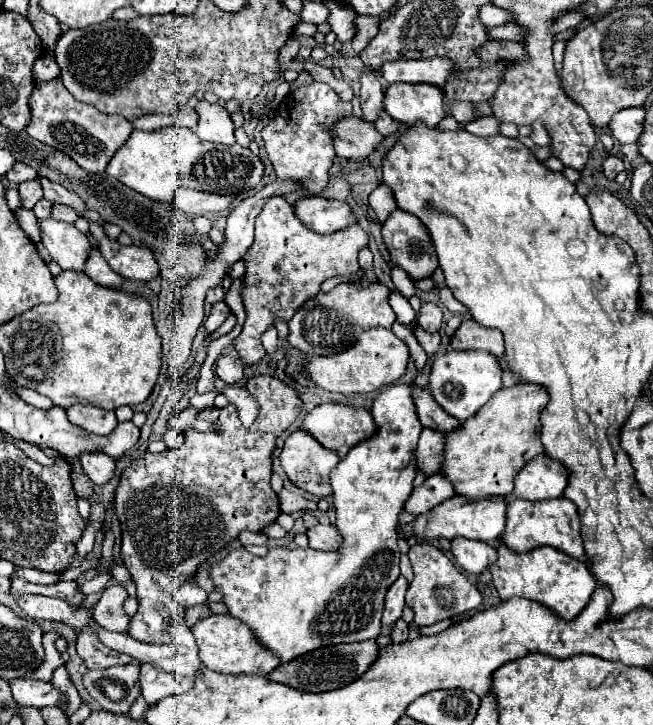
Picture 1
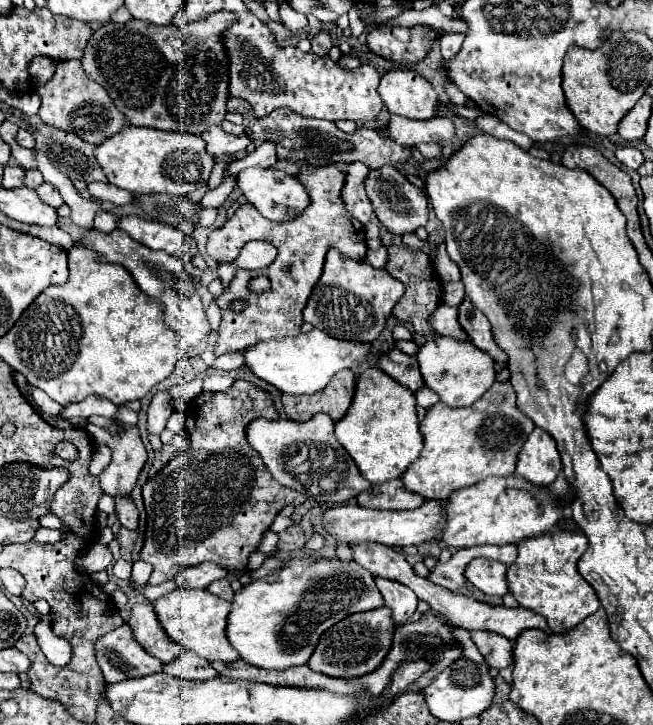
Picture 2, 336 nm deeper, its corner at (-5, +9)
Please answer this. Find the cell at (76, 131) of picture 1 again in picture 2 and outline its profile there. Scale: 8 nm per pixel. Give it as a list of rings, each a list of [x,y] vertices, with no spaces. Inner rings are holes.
[[[78,59],[60,61],[54,77],[48,83],[44,83],[42,87],[38,87],[36,93],[40,95],[40,101],[42,101],[42,105],[38,109],[38,117],[46,125],[74,133],[90,145],[104,143],[108,137],[116,135],[128,123],[126,115],[116,109],[116,105],[112,103],[112,99],[104,91],[104,87],[100,87],[98,83],[94,83],[92,79],[88,79],[84,75]]]

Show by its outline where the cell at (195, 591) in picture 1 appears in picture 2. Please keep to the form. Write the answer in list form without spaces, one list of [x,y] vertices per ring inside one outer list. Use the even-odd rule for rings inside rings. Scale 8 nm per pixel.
[[[200,563],[194,567],[186,567],[176,575],[176,585],[182,589],[206,589],[212,581],[226,577],[226,571],[222,567],[216,567],[216,563]]]

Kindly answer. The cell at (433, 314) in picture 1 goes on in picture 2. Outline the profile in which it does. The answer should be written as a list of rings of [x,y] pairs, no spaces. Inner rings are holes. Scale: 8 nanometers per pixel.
[[[440,303],[436,307],[436,311],[430,315],[430,325],[438,335],[448,335],[454,339],[468,339],[468,335],[464,333],[464,329],[458,323],[456,307],[448,307],[448,305]]]

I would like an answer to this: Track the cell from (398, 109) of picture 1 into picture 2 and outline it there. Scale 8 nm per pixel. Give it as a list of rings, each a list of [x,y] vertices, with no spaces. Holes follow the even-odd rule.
[[[398,67],[382,75],[378,93],[386,109],[408,119],[432,119],[438,113],[440,97],[434,87],[416,71]]]

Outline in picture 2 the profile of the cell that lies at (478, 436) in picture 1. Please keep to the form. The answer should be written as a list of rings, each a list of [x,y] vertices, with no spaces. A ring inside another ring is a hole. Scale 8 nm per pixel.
[[[510,381],[494,383],[484,399],[470,407],[448,407],[444,403],[432,405],[420,421],[424,449],[412,467],[408,467],[402,481],[406,489],[420,493],[426,499],[448,499],[452,491],[470,487],[490,475],[512,475],[516,457],[534,423],[516,405],[516,393]]]

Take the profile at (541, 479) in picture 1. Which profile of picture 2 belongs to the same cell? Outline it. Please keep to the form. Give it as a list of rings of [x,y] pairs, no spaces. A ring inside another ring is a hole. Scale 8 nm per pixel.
[[[534,427],[524,447],[518,453],[516,477],[528,479],[532,483],[550,485],[556,481],[562,469],[560,453],[556,451],[556,441],[546,433]]]

